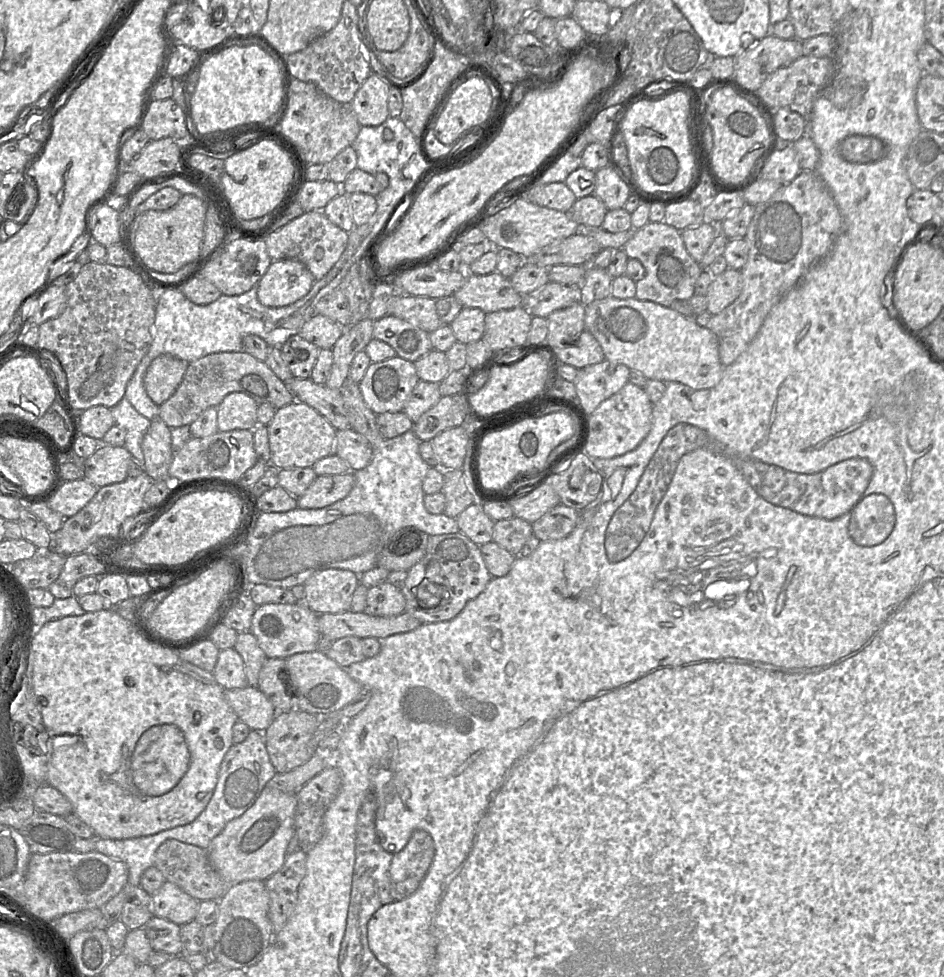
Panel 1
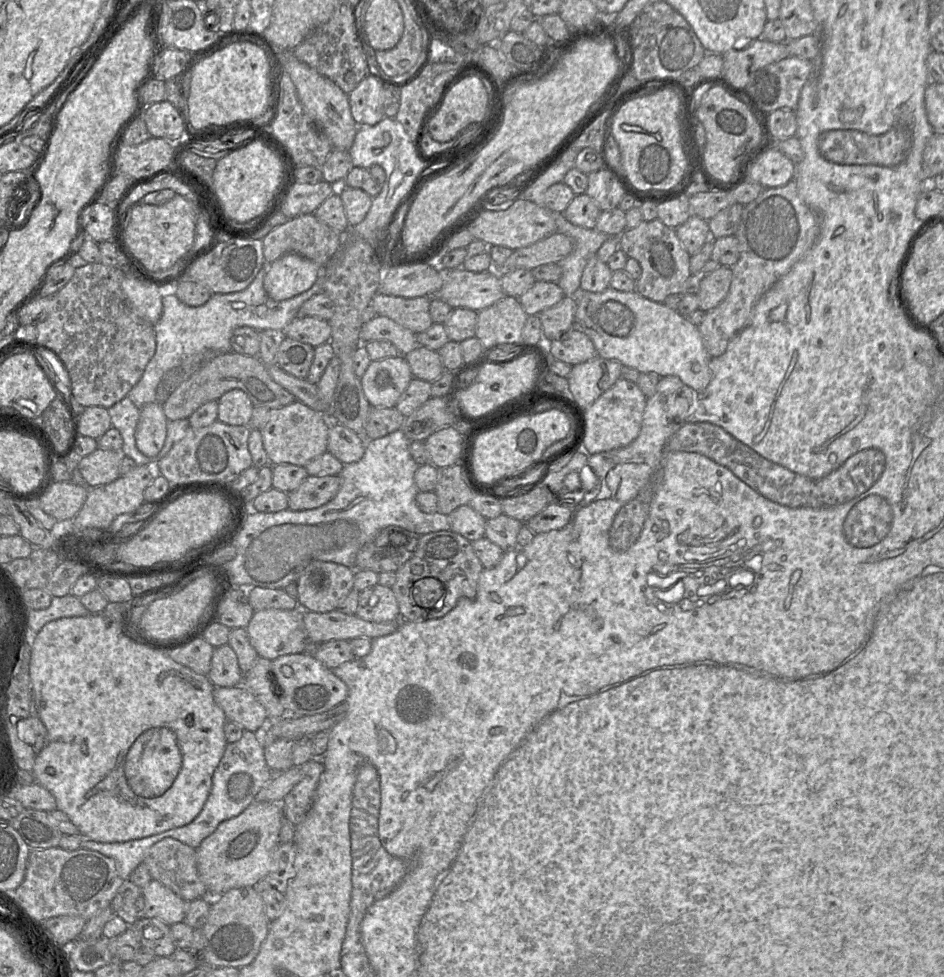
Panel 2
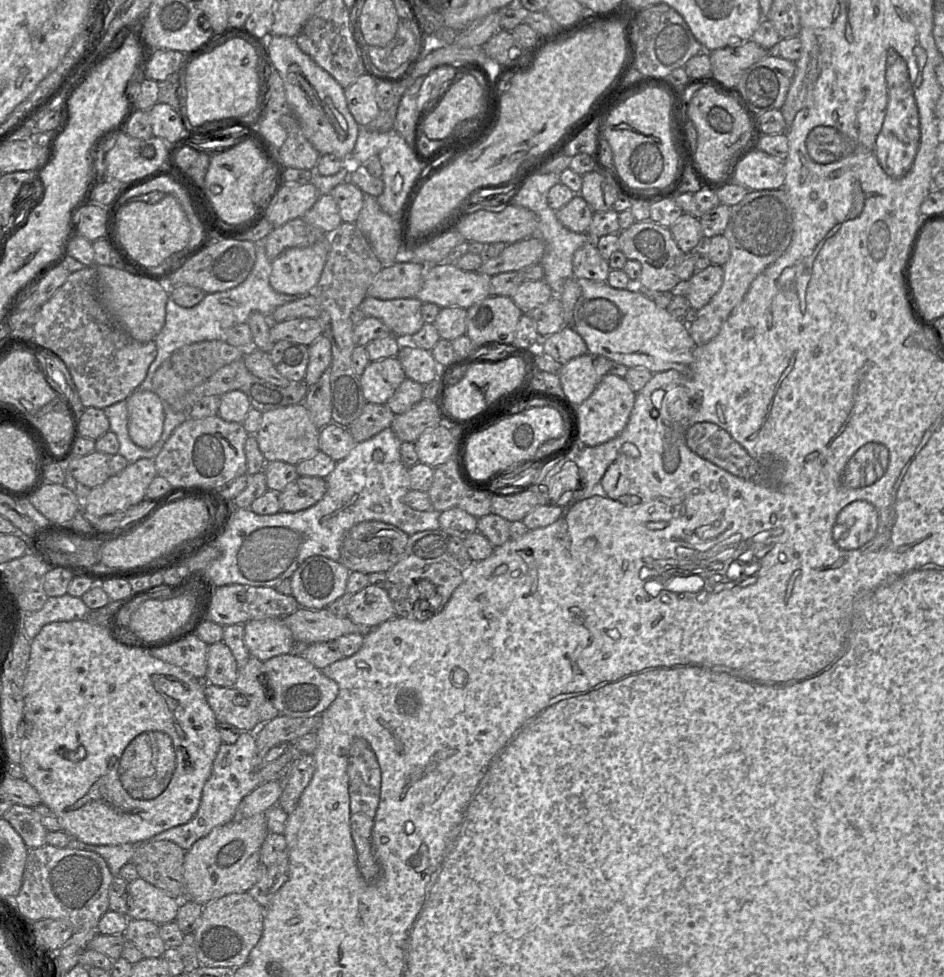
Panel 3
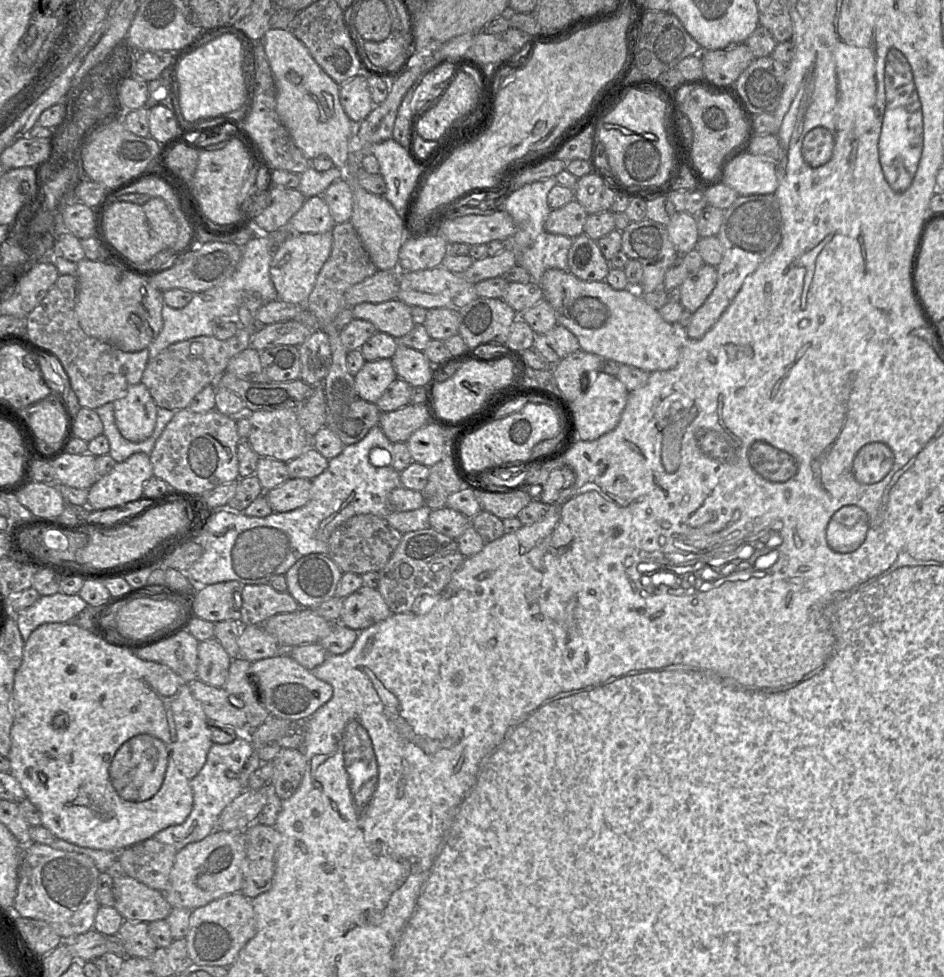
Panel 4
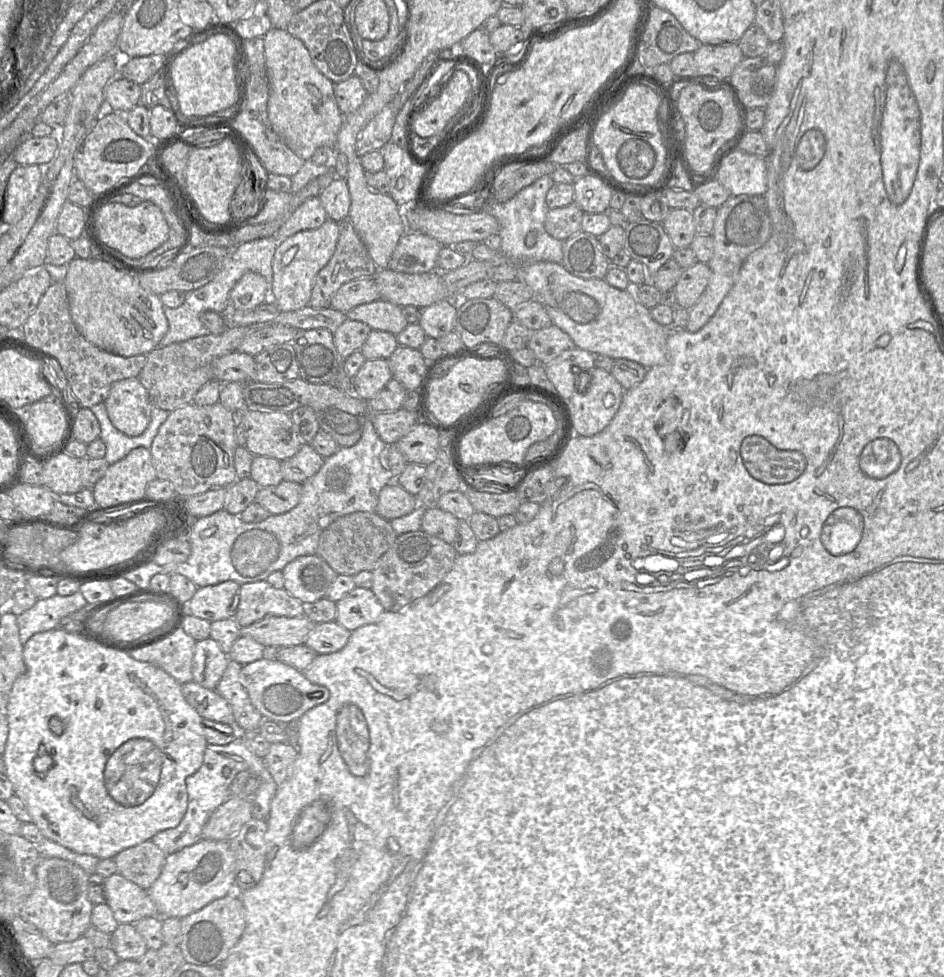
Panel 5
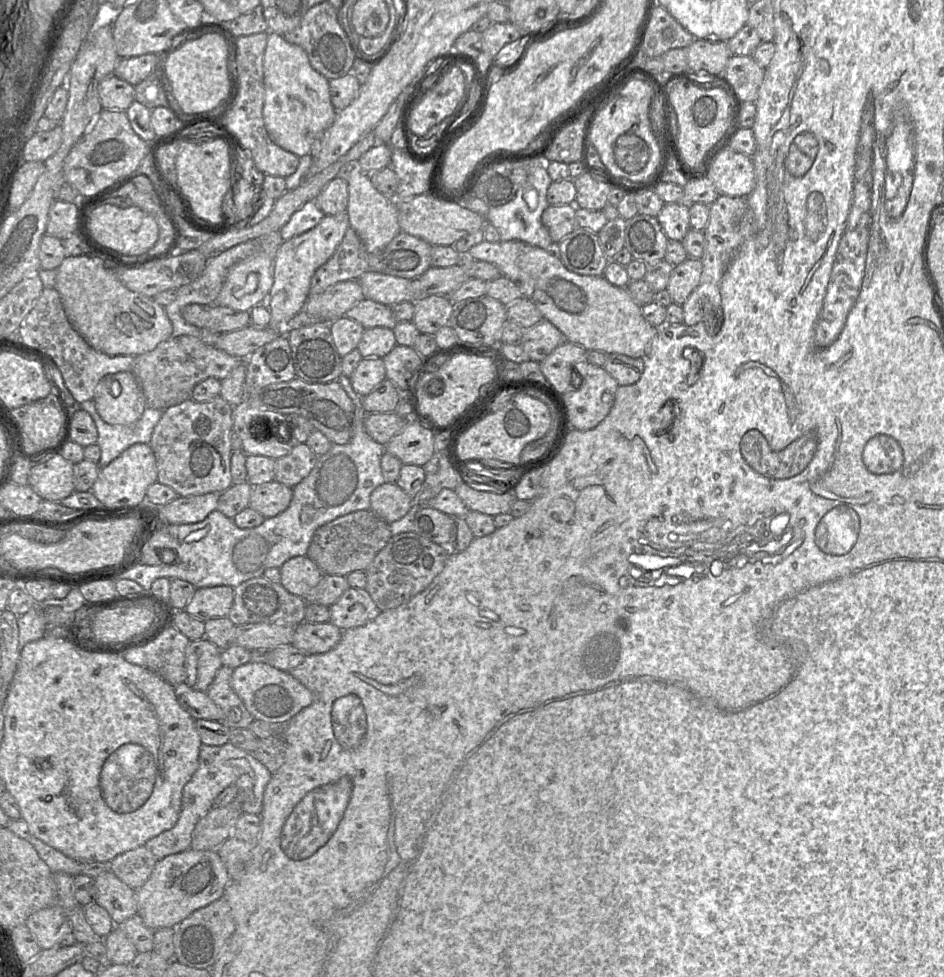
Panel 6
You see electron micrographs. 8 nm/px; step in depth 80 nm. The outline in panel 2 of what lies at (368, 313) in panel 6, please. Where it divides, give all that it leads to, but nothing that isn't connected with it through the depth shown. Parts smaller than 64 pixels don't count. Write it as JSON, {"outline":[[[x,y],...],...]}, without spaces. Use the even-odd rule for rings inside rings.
{"outline":[[[378,292],[370,305],[377,315],[386,316],[415,334],[426,331],[432,324],[429,307],[432,296],[404,298]]]}

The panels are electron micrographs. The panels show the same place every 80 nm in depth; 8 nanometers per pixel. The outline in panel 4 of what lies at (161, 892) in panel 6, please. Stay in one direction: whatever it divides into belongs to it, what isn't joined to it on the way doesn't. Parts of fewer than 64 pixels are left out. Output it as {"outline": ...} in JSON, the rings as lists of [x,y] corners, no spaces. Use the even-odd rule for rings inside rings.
{"outline":[[[213,831],[204,839],[187,844],[176,854],[169,876],[168,889],[163,891],[172,908],[194,910],[228,894],[240,893],[245,860],[243,831]]]}

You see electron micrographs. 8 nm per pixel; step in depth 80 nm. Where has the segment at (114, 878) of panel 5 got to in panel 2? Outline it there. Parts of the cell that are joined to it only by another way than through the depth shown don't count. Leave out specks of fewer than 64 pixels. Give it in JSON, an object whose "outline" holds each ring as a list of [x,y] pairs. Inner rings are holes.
{"outline":[[[153,879],[141,889],[144,908],[140,918],[157,918],[168,925],[183,922],[187,902],[171,889]]]}

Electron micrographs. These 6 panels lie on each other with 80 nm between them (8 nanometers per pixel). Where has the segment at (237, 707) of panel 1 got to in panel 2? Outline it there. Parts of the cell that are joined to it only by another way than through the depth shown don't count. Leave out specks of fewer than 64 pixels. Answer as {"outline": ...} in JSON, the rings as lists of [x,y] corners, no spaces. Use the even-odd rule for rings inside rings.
{"outline":[[[241,685],[215,687],[213,698],[227,721],[239,724],[246,731],[261,733],[269,722],[264,706]]]}

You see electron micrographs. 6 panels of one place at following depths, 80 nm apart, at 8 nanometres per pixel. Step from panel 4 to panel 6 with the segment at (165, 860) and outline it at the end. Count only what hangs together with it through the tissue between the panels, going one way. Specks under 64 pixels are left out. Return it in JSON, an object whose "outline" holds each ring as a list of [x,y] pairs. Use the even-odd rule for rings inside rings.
{"outline":[[[145,845],[117,855],[110,861],[110,871],[134,890],[149,879],[158,859]]]}

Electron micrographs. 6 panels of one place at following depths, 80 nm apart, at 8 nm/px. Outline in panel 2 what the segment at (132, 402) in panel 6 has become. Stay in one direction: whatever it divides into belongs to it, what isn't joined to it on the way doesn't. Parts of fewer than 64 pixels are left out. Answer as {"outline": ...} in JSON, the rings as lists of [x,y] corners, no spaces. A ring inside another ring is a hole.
{"outline":[[[152,402],[140,409],[140,417],[135,431],[138,450],[148,457],[155,457],[164,446],[167,421],[162,403]]]}

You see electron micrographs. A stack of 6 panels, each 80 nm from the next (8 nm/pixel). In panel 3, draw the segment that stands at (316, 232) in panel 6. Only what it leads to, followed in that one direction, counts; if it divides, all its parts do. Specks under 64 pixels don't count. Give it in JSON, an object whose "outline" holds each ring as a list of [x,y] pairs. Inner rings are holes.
{"outline":[[[326,241],[286,249],[272,260],[270,286],[281,294],[306,294],[317,285],[326,260]]]}

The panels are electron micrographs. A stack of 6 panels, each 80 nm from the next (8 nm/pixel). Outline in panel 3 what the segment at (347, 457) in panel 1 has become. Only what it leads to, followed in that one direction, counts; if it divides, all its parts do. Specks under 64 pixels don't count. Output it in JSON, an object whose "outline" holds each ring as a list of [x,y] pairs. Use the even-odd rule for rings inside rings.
{"outline":[[[329,423],[320,429],[319,450],[336,462],[344,459],[356,444],[348,429],[341,425]]]}

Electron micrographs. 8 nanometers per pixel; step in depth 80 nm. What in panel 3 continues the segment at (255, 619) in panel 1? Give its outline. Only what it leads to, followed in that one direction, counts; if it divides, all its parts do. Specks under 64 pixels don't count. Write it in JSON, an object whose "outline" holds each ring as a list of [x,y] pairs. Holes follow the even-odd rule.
{"outline":[[[280,618],[247,621],[244,624],[244,642],[251,657],[262,662],[289,654],[295,643],[290,629]]]}

